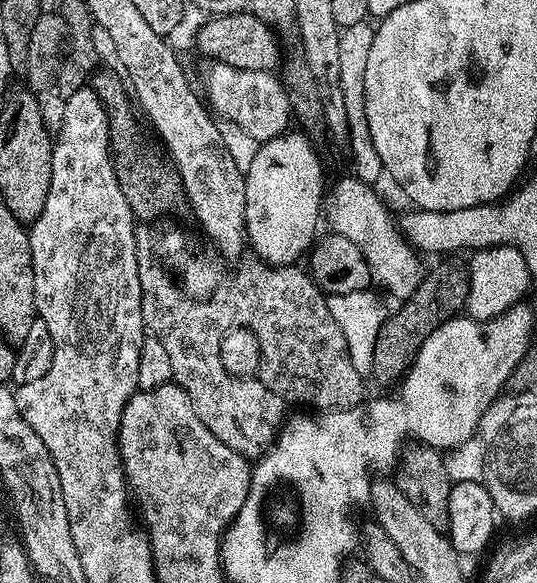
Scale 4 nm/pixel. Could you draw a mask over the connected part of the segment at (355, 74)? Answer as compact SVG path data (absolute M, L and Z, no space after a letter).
M355 22L355 26L340 29L340 87L344 93L344 106L347 110L347 130L349 136L349 156L353 159L352 175L364 184L373 186L377 179L383 176L381 159L375 151L375 142L371 142L371 129L367 126L367 102L363 90L363 77L367 75L367 53L371 51L374 25L369 22Z

